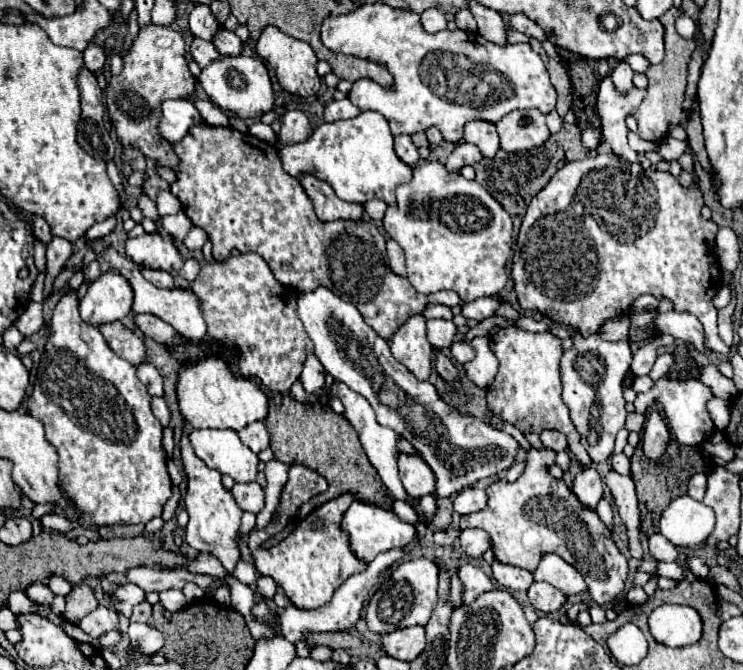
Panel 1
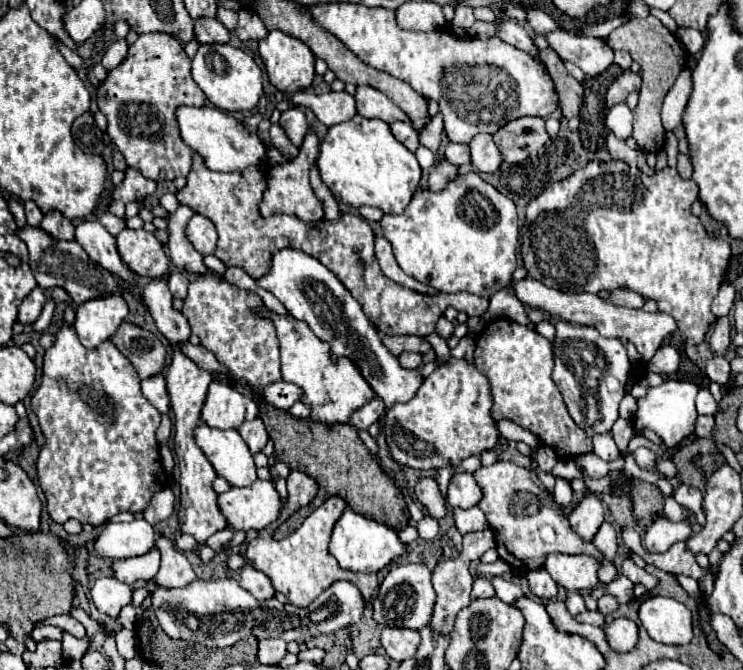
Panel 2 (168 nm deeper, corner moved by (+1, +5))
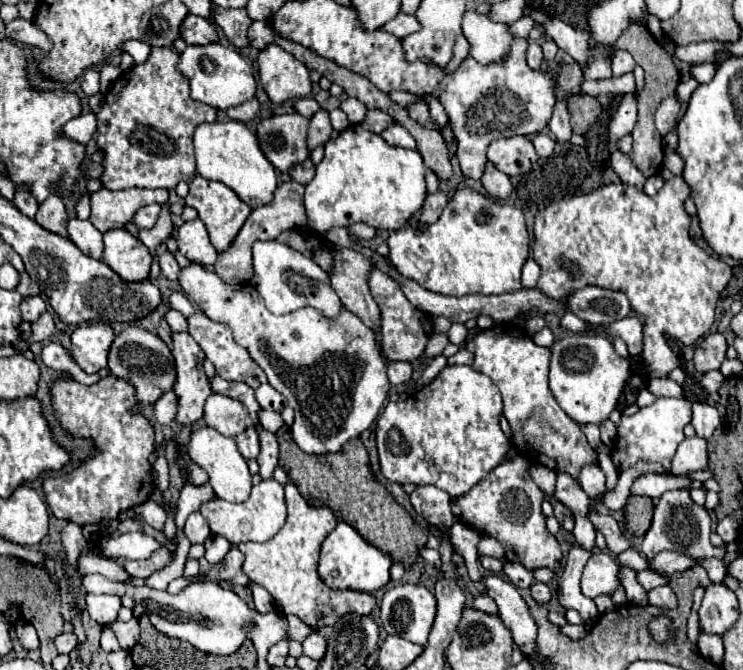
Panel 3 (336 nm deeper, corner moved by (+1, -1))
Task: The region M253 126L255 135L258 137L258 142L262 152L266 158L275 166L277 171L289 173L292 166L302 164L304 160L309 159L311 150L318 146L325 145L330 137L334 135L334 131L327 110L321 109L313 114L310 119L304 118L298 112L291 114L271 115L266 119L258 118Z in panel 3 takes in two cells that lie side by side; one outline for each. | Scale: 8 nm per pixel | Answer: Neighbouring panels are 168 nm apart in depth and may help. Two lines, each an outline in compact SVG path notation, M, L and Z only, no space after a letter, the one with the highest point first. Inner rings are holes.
M321 109L313 114L309 119L309 129L307 132L307 146L309 151L318 146L325 145L334 131L327 110Z
M298 112L258 118L253 126L262 152L277 171L289 173L292 166L309 159L307 146L309 119Z

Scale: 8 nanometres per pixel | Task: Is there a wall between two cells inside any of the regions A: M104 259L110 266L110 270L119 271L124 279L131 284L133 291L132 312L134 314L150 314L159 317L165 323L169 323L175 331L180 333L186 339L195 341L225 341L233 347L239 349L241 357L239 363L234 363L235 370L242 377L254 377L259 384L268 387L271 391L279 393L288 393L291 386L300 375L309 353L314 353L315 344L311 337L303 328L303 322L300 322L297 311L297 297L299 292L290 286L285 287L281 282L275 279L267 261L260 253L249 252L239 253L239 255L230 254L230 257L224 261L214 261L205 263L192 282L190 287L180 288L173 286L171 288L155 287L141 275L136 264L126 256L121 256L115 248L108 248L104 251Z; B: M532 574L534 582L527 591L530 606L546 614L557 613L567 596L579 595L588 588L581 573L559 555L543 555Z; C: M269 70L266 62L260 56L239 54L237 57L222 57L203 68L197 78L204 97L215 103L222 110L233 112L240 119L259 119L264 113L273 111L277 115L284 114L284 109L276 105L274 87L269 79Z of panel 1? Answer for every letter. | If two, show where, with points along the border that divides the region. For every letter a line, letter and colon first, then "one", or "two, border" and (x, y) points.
A: two, border (191, 286), (191, 289), (202, 303), (202, 315), (206, 322), (206, 338)
B: two, border (534, 582), (548, 582), (566, 596)
C: one

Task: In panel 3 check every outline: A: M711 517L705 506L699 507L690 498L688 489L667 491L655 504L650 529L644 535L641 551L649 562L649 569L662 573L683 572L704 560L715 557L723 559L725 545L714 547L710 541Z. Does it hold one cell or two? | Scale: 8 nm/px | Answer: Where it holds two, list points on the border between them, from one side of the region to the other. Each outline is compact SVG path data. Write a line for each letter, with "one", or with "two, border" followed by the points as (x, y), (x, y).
A: two, border (648, 559), (662, 550), (672, 550), (684, 551), (699, 560)

